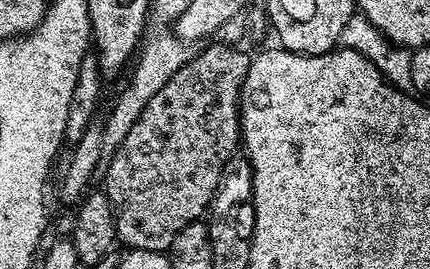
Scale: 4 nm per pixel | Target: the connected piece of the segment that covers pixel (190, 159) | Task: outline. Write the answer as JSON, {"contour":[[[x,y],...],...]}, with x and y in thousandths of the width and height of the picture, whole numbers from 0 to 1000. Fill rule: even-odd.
{"contour":[[[498,152],[491,175],[479,175],[470,193],[451,197],[440,227],[423,253],[402,271],[398,297],[349,375],[335,394],[333,416],[326,420],[323,442],[307,480],[298,483],[298,502],[286,532],[270,554],[260,584],[258,610],[251,613],[251,643],[242,677],[242,706],[256,770],[265,781],[265,818],[270,822],[270,866],[274,870],[272,900],[286,903],[286,922],[309,926],[316,933],[372,933],[393,937],[400,896],[419,851],[440,829],[458,829],[472,810],[470,796],[491,781],[493,758],[521,677],[526,625],[535,617],[535,595],[547,587],[549,565],[558,546],[558,372],[563,364],[563,320],[567,286],[581,253],[584,208],[570,204],[551,171],[523,160],[519,152]]]}

